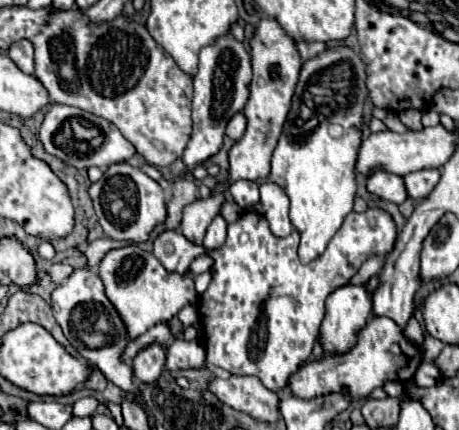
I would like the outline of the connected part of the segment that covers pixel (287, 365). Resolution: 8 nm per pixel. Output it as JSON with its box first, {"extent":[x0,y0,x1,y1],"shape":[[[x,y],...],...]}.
{"extent":[199,208,397,392],"shape":[[[369,208],[363,214],[349,212],[329,242],[327,250],[309,264],[301,264],[297,248],[301,234],[295,230],[287,238],[277,238],[269,230],[269,222],[259,212],[243,212],[239,220],[227,226],[227,240],[223,246],[209,250],[213,258],[211,266],[211,284],[205,294],[199,296],[199,318],[203,326],[203,344],[205,344],[205,362],[207,366],[219,366],[231,374],[251,374],[261,378],[261,382],[273,390],[283,392],[289,384],[289,376],[299,370],[299,366],[311,356],[313,344],[317,342],[321,322],[325,318],[325,298],[333,288],[347,284],[361,264],[373,254],[389,254],[397,236],[395,222],[383,210]]]}

